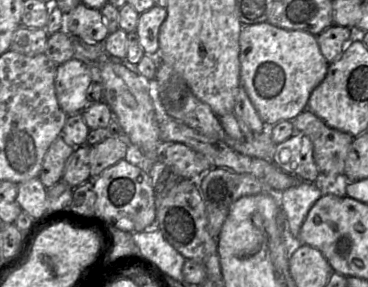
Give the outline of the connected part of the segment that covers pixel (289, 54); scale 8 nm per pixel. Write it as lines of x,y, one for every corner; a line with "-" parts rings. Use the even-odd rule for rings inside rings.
263,22
244,25
239,45
241,85
267,127
280,121
292,121
307,109
311,92
323,81
329,66
315,35

